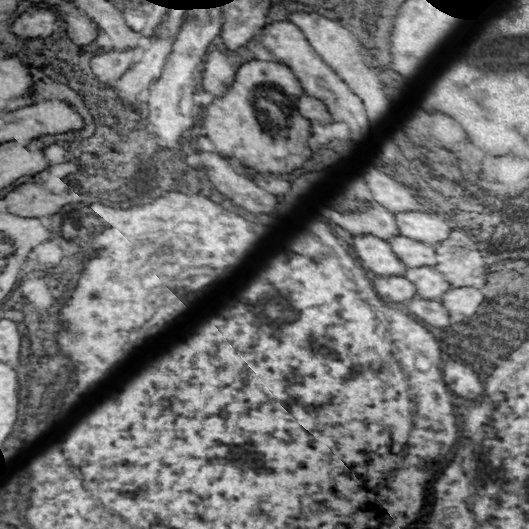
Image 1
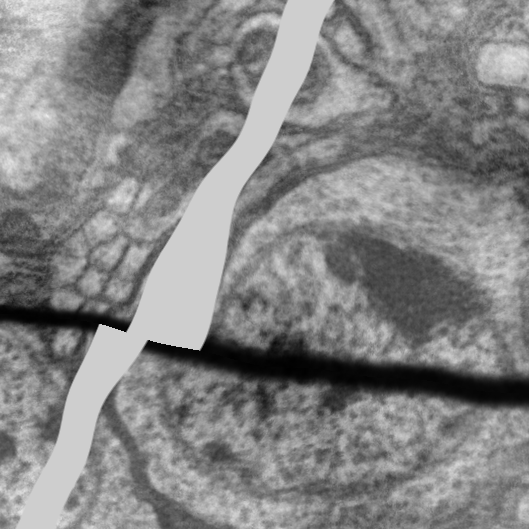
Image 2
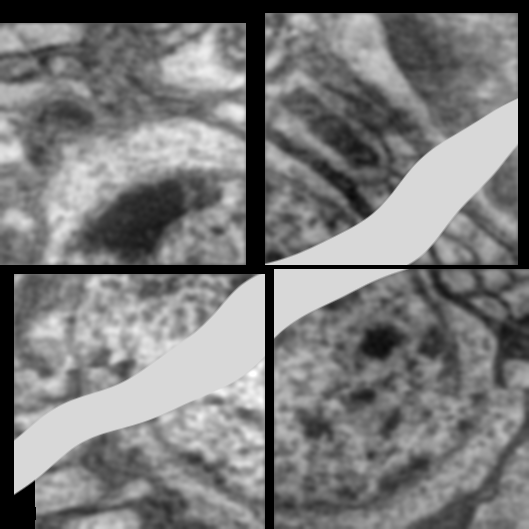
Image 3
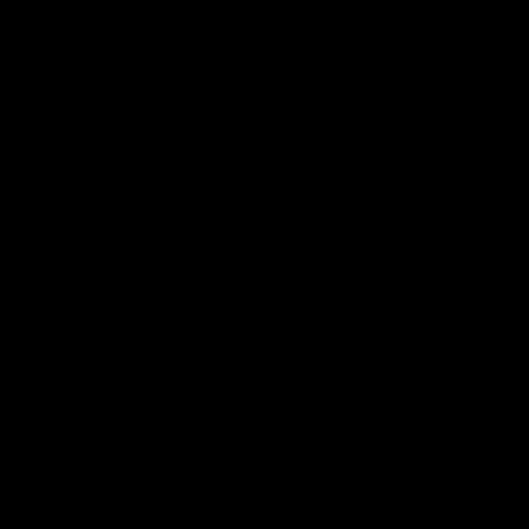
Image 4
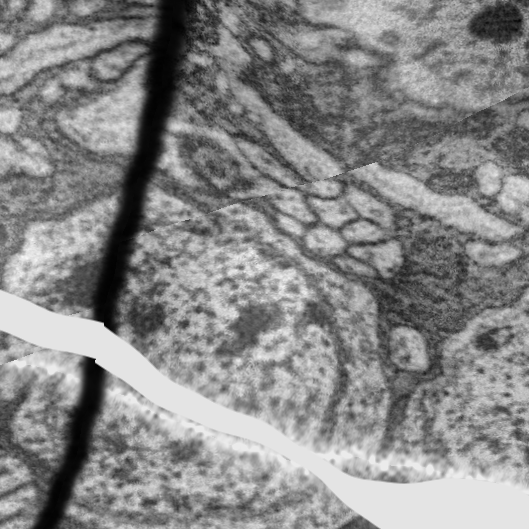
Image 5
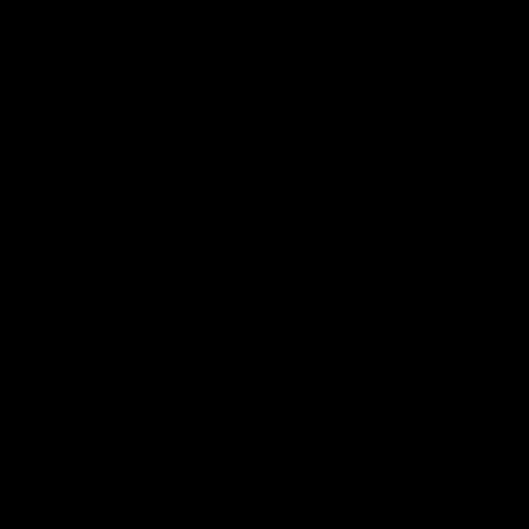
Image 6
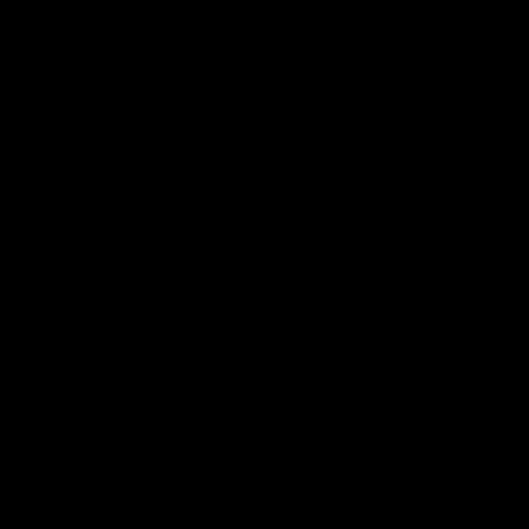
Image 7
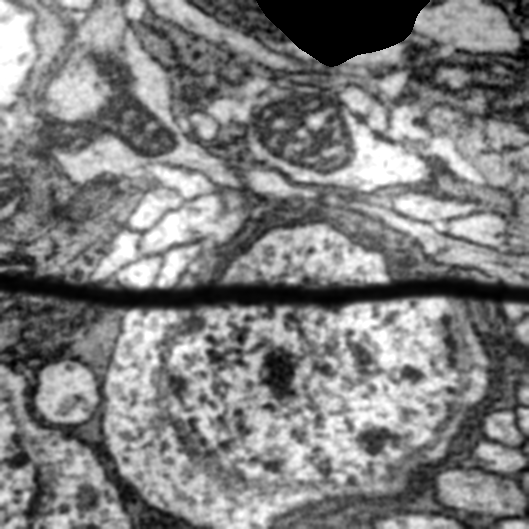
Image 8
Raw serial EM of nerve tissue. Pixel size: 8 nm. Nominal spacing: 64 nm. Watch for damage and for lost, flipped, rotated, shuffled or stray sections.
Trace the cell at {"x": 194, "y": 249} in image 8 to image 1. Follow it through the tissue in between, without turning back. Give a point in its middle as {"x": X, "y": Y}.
{"x": 376, "y": 254}

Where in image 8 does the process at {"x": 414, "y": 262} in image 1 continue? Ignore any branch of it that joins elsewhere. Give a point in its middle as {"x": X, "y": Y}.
{"x": 136, "y": 279}

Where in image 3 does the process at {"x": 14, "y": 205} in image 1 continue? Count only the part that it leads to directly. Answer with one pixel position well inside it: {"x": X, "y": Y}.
{"x": 3, "y": 94}

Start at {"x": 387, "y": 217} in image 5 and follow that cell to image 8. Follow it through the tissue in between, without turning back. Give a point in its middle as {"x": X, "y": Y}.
{"x": 123, "y": 248}

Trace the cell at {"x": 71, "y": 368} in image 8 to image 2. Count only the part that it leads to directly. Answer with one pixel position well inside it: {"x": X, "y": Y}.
{"x": 68, "y": 335}

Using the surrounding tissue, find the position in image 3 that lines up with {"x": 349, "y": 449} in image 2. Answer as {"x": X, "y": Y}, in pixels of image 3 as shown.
{"x": 295, "y": 473}

